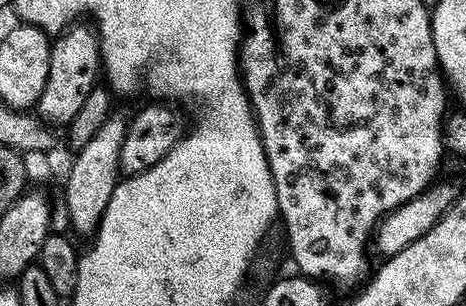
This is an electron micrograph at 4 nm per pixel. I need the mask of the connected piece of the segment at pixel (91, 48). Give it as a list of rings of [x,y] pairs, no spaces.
[[[79,22],[70,25],[51,44],[46,87],[43,88],[37,112],[44,121],[57,126],[68,125],[79,114],[80,107],[99,78],[100,41],[90,25],[87,27],[82,24]]]

